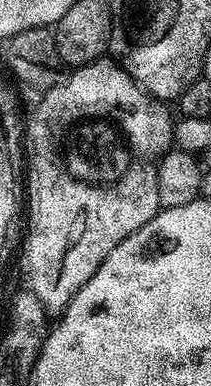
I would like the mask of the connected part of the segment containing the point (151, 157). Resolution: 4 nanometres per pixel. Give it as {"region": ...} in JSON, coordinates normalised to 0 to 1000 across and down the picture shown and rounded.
{"region":[[[469,155],[427,161],[412,171],[374,171],[336,179],[336,197],[308,210],[308,220],[256,231],[256,244],[218,251],[218,264],[194,264],[180,282],[180,306],[152,308],[147,350],[161,365],[161,503],[171,510],[171,541],[161,547],[161,619],[147,624],[147,679],[137,692],[152,694],[152,720],[133,731],[133,746],[175,764],[199,795],[242,816],[289,816],[313,801],[313,790],[436,725],[455,694],[569,632],[611,606],[682,591],[701,570],[720,570],[749,554],[758,541],[749,531],[749,490],[739,466],[749,464],[749,417],[787,402],[787,391],[810,386],[825,363],[825,319],[829,308],[806,306],[787,288],[791,267],[782,262],[725,254],[701,236],[678,233],[649,212],[607,197],[607,187],[559,168],[555,158]]]}

